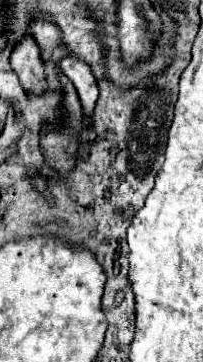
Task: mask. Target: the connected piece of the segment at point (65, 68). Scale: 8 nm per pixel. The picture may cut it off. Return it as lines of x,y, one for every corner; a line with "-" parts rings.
69,54
69,56
65,56
65,58
59,62
59,68
61,68
61,72
65,72
65,76
73,82
73,86
75,86
75,90
77,90
77,94
79,94
83,112
85,112
85,114
91,114
93,108
95,108
99,90
97,90
97,80
95,80
89,64
83,62
81,58

